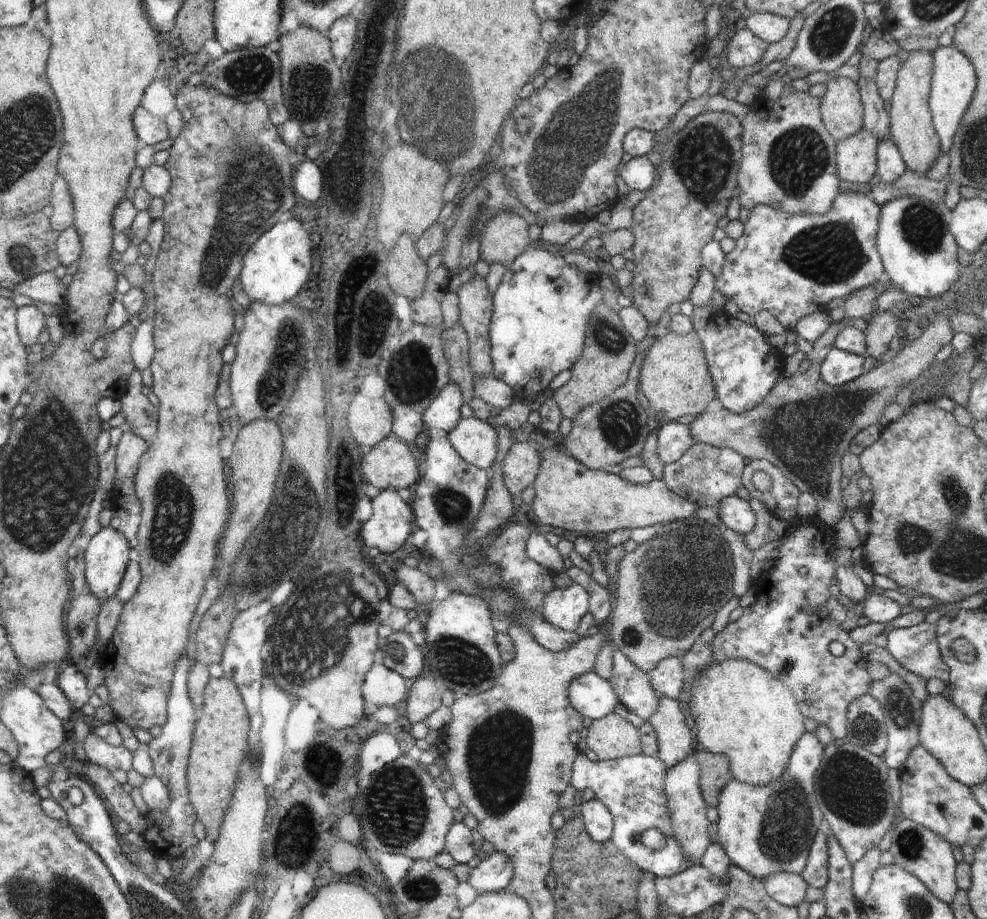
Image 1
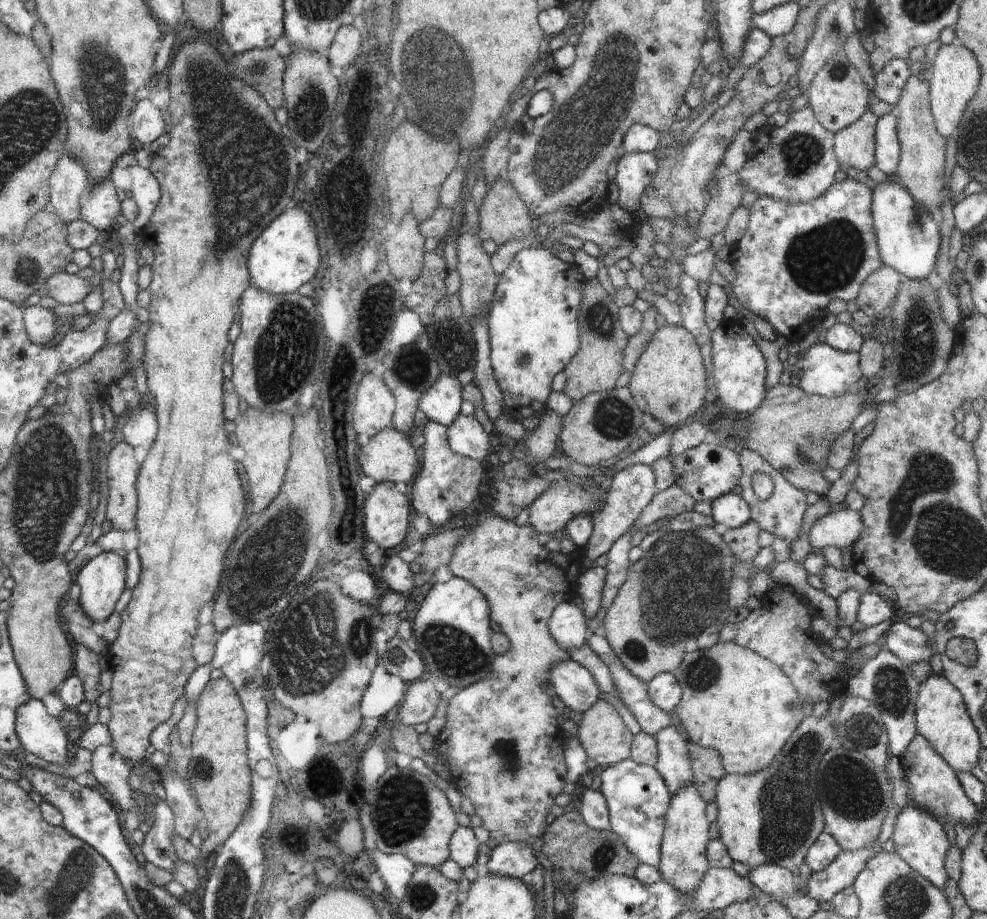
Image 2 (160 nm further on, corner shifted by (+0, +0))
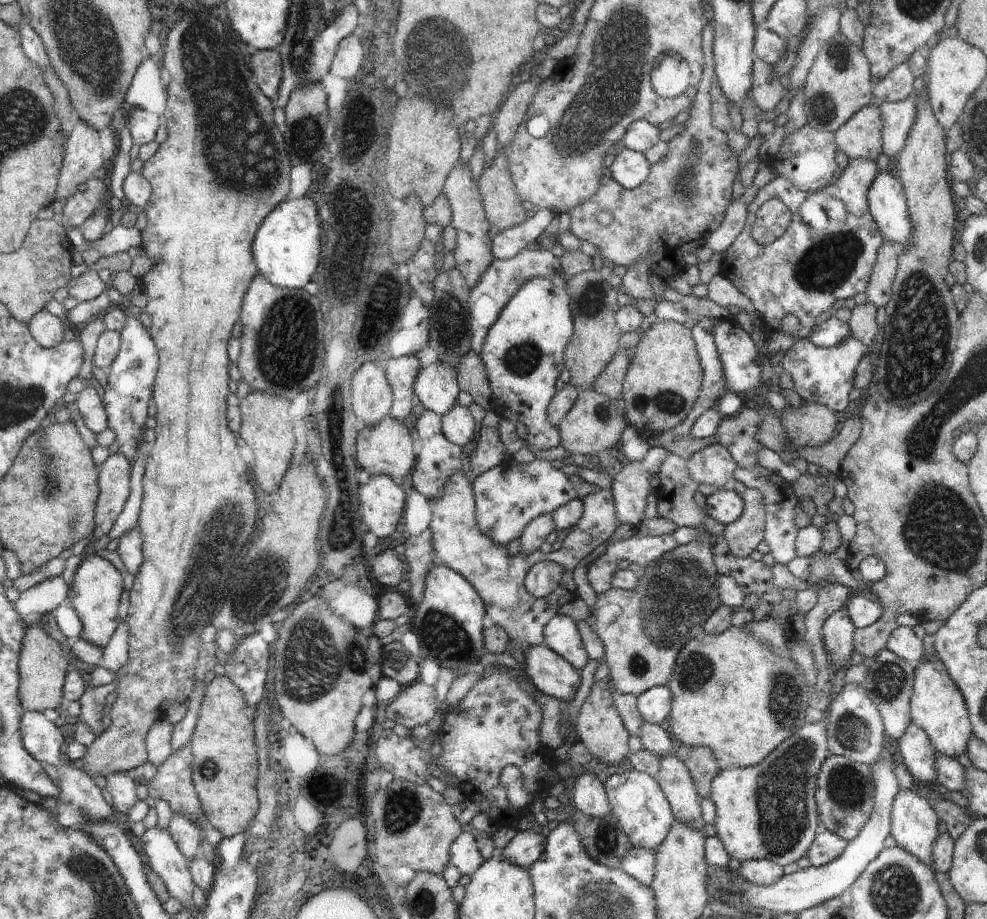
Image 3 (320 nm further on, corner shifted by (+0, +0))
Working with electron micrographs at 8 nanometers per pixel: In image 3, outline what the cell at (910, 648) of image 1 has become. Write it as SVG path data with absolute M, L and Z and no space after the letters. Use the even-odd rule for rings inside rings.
M897 626L890 629L890 638L886 649L894 652L910 664L920 662L924 657L923 640L916 636L908 626Z

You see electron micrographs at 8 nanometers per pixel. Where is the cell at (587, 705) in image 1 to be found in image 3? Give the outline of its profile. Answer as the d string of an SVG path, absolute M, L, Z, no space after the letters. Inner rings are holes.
M534 645L524 652L524 675L537 691L561 702L576 696L582 680L580 670L545 645Z

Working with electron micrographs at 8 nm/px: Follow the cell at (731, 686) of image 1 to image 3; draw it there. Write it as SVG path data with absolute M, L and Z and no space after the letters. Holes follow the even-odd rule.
M743 627L684 644L668 682L672 710L668 724L682 745L712 750L719 770L760 764L805 724L809 678L795 662L774 656Z

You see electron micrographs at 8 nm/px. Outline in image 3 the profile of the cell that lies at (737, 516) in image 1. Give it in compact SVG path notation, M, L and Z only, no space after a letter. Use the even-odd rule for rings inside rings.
M730 487L717 490L707 499L705 506L707 515L725 526L738 520L744 511L742 498Z

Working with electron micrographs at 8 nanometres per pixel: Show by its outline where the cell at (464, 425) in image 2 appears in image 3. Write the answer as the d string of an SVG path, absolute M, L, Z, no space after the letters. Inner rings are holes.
M454 404L444 416L441 417L442 433L460 447L465 447L474 440L475 422L468 407Z

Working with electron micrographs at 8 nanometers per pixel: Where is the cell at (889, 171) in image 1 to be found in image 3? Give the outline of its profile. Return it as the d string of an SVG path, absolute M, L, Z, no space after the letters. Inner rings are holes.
M912 96L902 102L881 103L877 107L882 118L881 152L890 158L904 148L916 120L916 102Z

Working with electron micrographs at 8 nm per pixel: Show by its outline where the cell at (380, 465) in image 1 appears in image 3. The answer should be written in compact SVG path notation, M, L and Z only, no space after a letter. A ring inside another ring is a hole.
M390 415L385 416L378 424L360 426L356 437L356 460L361 468L372 475L400 476L405 479L416 462L414 440L410 431L399 420Z

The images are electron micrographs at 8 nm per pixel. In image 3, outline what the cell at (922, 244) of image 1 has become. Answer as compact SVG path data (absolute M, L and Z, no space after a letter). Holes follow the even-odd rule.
M878 173L868 190L870 215L878 224L883 240L906 250L912 244L912 220L900 179Z

